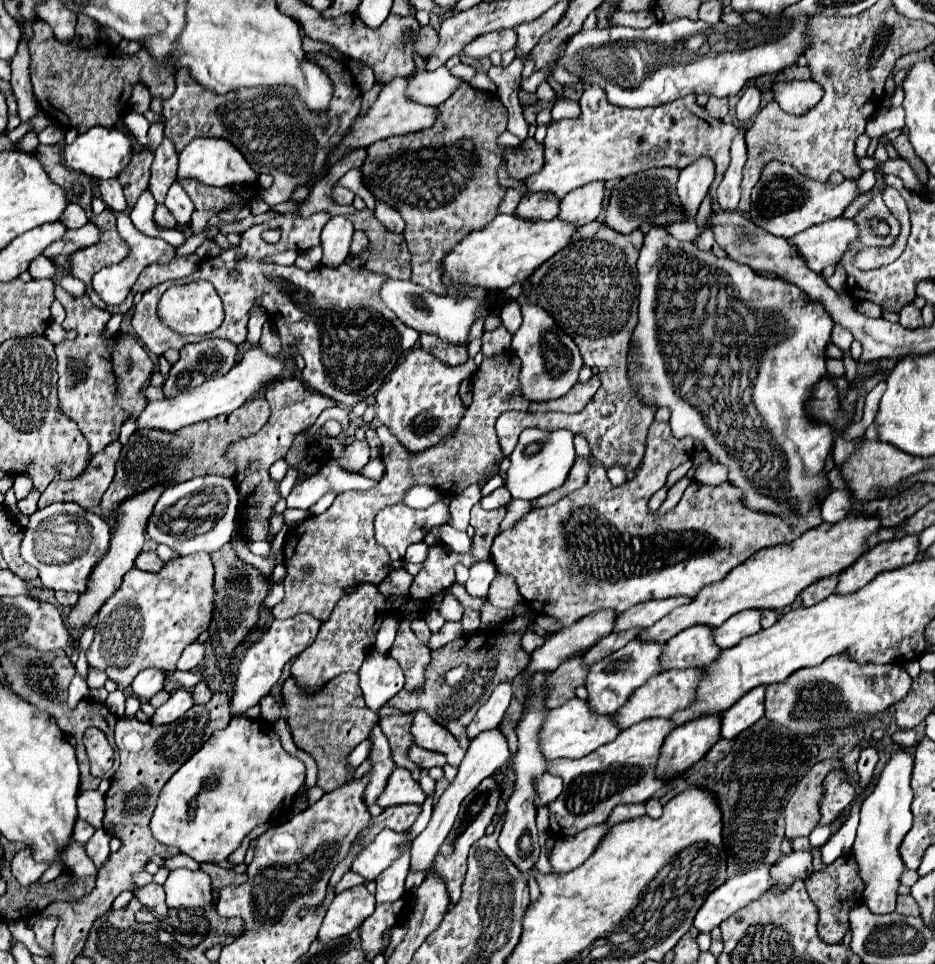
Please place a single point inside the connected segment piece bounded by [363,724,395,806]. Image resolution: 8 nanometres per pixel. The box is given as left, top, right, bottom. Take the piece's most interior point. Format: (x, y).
(380, 757)

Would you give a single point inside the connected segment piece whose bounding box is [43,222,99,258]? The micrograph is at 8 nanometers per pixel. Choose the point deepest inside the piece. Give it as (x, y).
(73, 240)

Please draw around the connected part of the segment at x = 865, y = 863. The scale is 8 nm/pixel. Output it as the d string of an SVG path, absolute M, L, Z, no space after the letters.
M903 748L893 750L891 758L887 760L877 786L867 796L861 806L861 820L857 828L857 838L853 844L853 854L857 858L861 878L865 882L863 902L869 906L873 914L889 914L895 910L899 876L905 870L905 864L899 856L899 844L903 842L905 834L911 828L911 772L913 772L913 756Z

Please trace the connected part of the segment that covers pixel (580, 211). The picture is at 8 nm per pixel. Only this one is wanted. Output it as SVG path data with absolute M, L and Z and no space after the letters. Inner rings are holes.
M603 182L587 184L583 188L577 188L575 192L569 192L559 204L557 218L569 224L577 224L577 228L593 222L601 212L603 192Z

